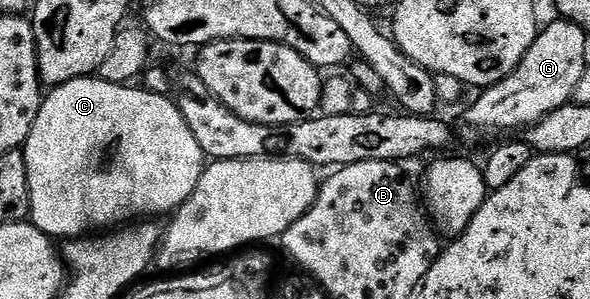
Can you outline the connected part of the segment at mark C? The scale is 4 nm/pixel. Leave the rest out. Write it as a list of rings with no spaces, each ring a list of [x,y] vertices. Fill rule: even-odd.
[[[91,75],[77,77],[63,85],[53,86],[43,96],[42,106],[36,115],[36,123],[32,123],[32,131],[24,146],[28,187],[30,188],[29,220],[40,232],[47,233],[52,239],[59,239],[58,237],[73,239],[105,230],[107,227],[118,227],[123,223],[133,222],[135,219],[154,219],[157,218],[157,213],[170,215],[190,198],[192,191],[196,191],[196,183],[200,183],[204,168],[204,158],[200,151],[200,143],[196,143],[196,135],[188,131],[188,123],[184,123],[184,115],[169,96],[150,93],[143,87],[133,89],[134,87],[130,83],[104,82],[97,75]]]

